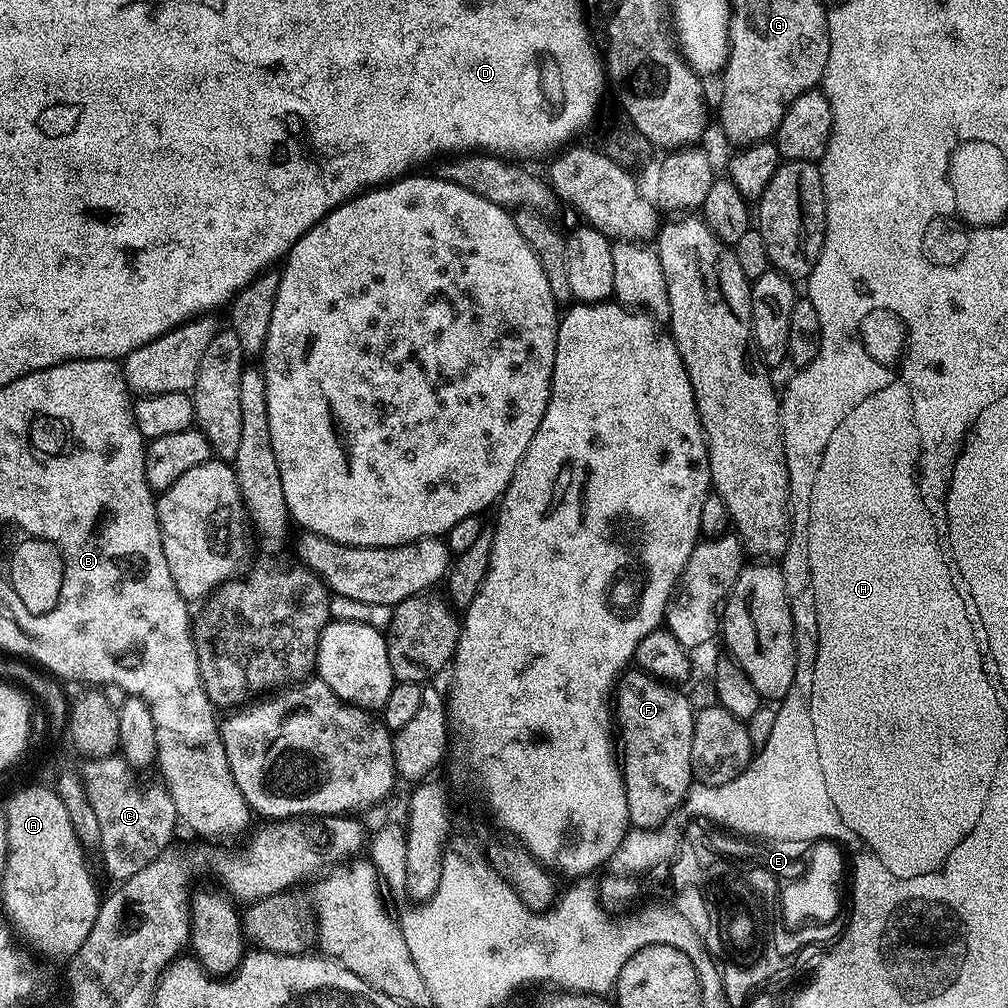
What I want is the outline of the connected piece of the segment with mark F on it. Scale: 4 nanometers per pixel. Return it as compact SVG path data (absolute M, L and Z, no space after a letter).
M636 668L625 671L614 688L614 724L622 742L621 774L628 821L635 829L655 829L663 824L683 803L694 782L691 756L695 712L686 692L676 688Z

